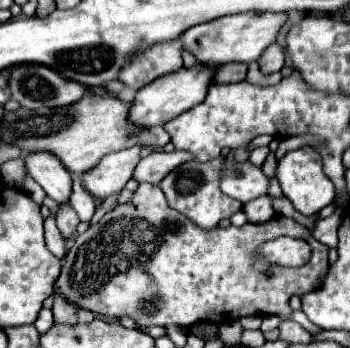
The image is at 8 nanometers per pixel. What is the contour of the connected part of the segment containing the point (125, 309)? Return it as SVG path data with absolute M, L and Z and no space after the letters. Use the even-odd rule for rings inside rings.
M143 182L139 184L137 192L133 192L133 198L127 204L115 206L111 212L107 212L95 226L89 226L87 232L83 232L73 248L67 252L61 268L61 276L55 282L55 294L65 296L71 304L91 310L97 316L103 316L105 320L119 322L119 318L129 316L133 318L141 328L149 328L153 324L157 326L181 326L189 328L197 322L233 322L243 316L271 316L271 314L291 314L289 298L301 296L311 292L321 278L325 278L329 270L327 262L327 246L317 242L311 232L287 216L273 216L269 222L263 224L245 224L241 228L237 226L215 226L211 230L199 228L193 224L187 216L173 210L163 190L157 184ZM277 236L291 236L305 240L313 256L311 260L301 268L279 268L271 264L259 264L259 260L253 260L255 250L259 244L269 242Z

